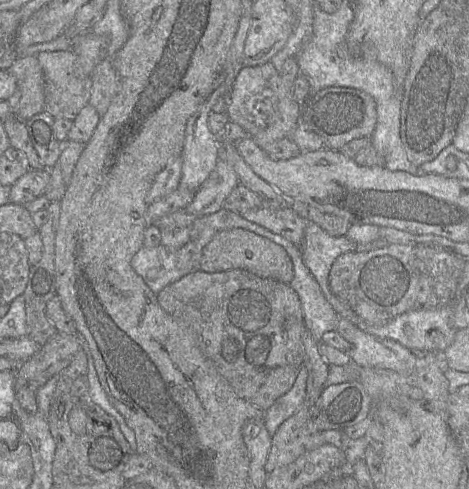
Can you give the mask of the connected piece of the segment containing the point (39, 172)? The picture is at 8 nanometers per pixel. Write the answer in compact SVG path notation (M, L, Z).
M29 169L10 186L10 203L25 205L42 196L50 178L49 169Z

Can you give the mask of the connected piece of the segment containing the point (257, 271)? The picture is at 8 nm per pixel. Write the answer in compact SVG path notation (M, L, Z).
M241 228L225 229L217 232L202 250L200 269L206 273L243 269L260 278L285 284L290 284L294 277L292 259L281 245Z

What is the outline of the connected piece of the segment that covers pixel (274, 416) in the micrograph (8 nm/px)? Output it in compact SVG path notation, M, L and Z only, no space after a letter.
M302 366L296 380L289 391L280 396L267 410L264 415L264 425L272 436L279 426L292 415L294 415L302 405L306 395L306 385L308 370Z

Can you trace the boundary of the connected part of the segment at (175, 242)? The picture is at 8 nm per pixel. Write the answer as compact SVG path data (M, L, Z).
M180 210L156 219L153 225L160 229L161 244L176 252L190 241L191 229L197 218L186 210Z

